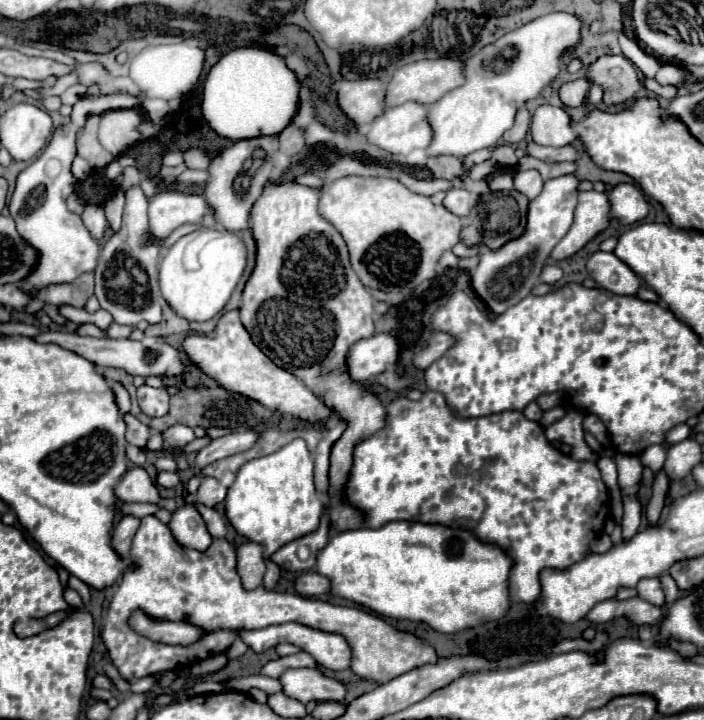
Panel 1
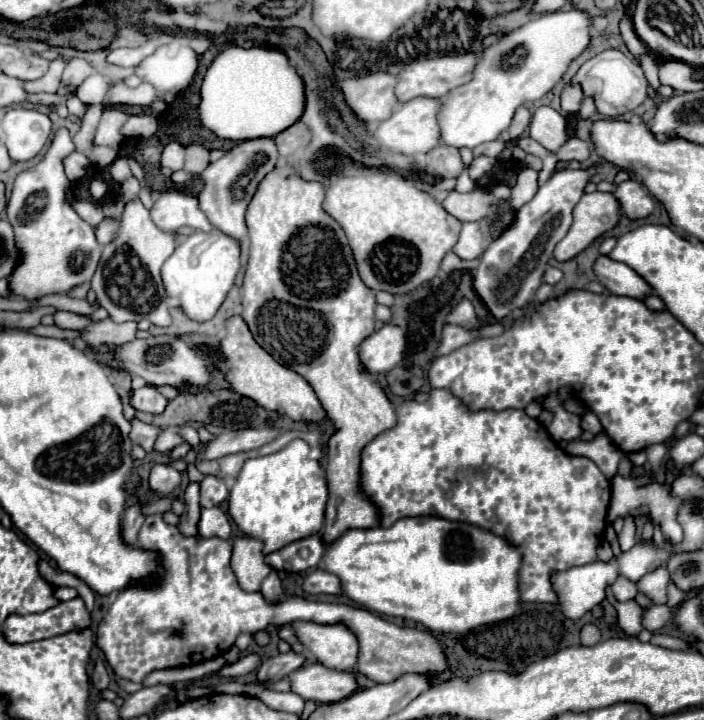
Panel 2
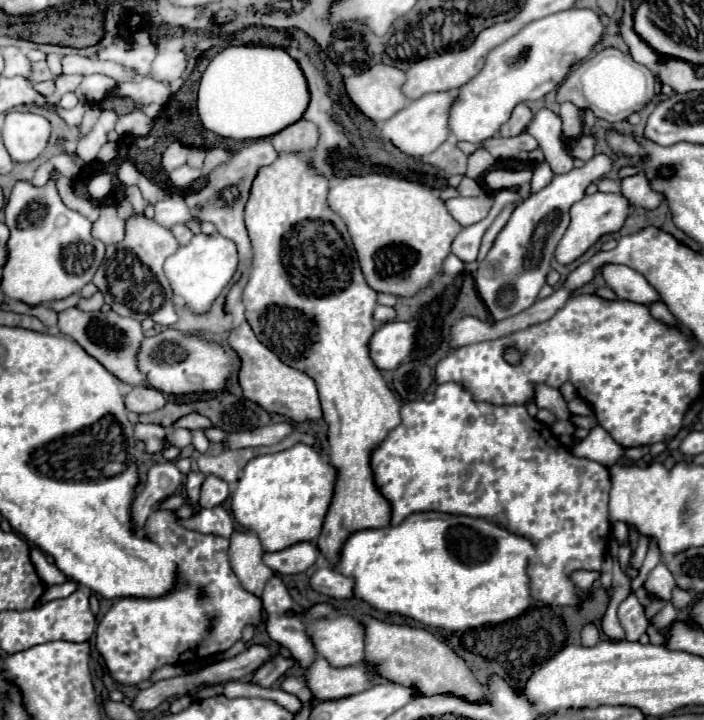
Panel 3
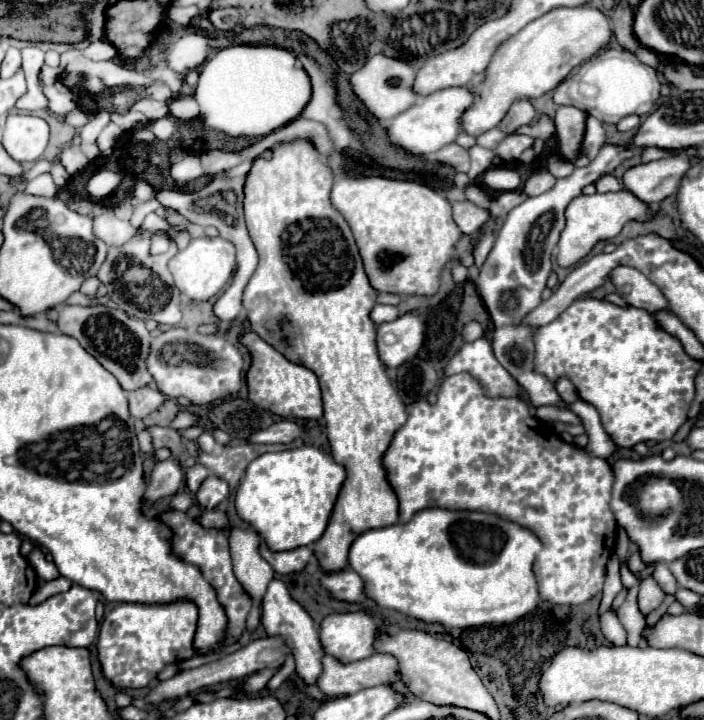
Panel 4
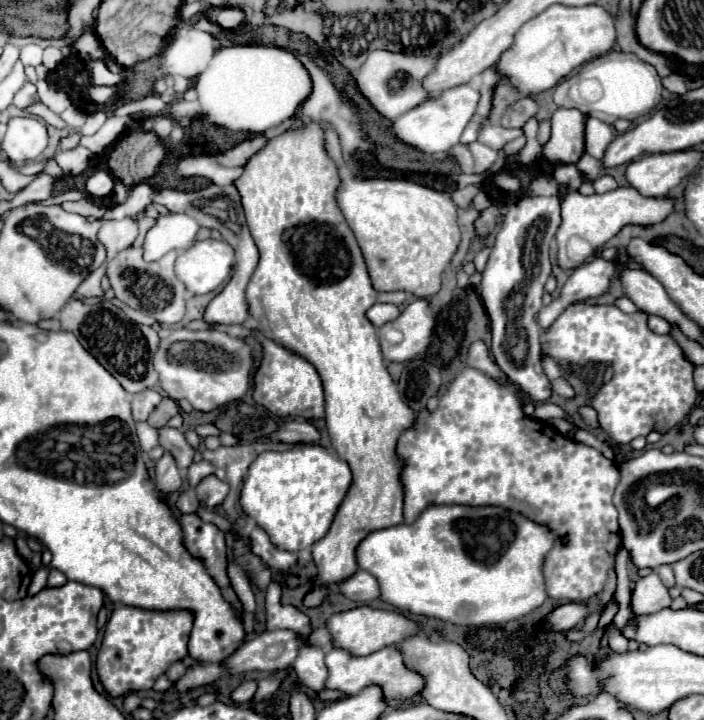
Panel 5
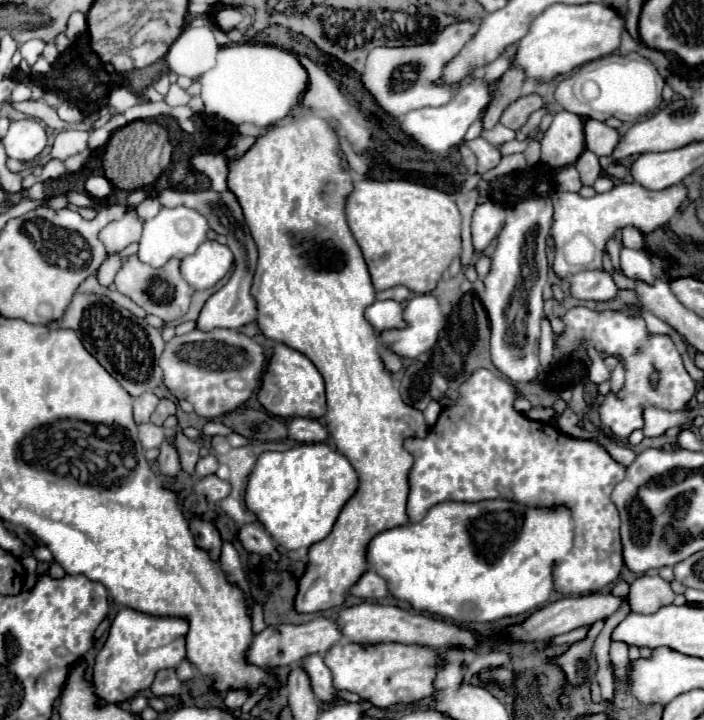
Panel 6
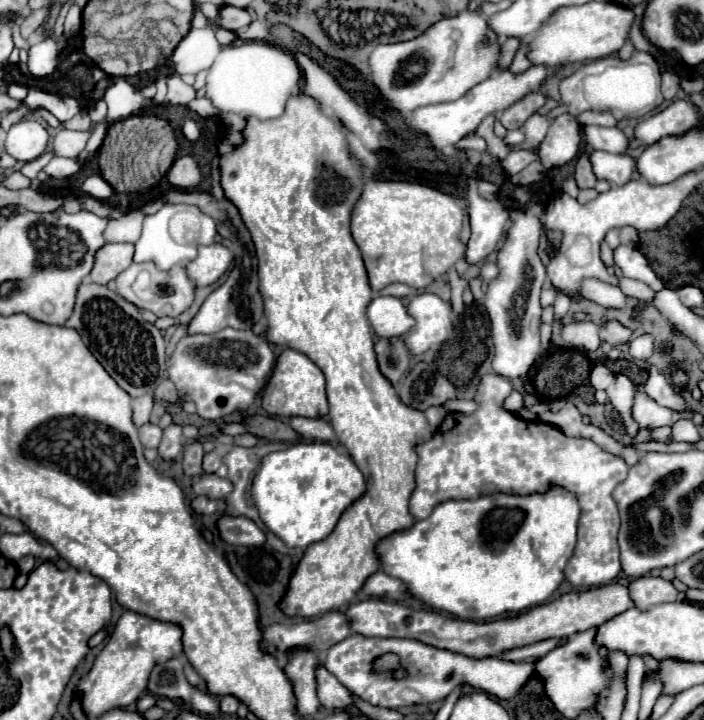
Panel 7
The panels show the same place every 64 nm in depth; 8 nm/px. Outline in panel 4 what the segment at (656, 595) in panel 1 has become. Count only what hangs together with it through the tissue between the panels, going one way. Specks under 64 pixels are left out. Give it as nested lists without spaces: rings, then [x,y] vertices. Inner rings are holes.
[[[656,564],[654,572],[652,572],[652,578],[658,582],[658,586],[660,586],[666,594],[674,594],[674,592],[678,590],[676,578],[672,576],[672,572],[668,570],[666,564]]]

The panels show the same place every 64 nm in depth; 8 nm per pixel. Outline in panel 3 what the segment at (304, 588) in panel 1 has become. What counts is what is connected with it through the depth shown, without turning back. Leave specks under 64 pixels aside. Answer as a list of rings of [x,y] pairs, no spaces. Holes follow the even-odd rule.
[[[322,568],[310,576],[310,588],[326,596],[342,600],[342,598],[352,598],[354,582],[332,568]]]

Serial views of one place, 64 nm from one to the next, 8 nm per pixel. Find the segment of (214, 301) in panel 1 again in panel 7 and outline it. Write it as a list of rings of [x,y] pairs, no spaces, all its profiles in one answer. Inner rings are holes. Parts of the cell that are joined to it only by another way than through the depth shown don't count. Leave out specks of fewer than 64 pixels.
[[[214,242],[200,248],[198,256],[190,260],[184,268],[186,268],[188,278],[198,288],[202,288],[202,286],[214,284],[228,270],[230,264],[232,264],[232,252],[224,244]]]

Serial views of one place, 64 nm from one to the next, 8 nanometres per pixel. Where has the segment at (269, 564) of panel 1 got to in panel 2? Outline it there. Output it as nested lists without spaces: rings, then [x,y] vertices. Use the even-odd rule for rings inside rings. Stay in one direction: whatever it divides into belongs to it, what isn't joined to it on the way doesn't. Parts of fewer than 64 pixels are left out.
[[[272,568],[272,572],[266,576],[266,580],[262,582],[262,588],[260,592],[264,594],[264,598],[268,600],[280,600],[284,596],[282,592],[282,584],[280,584],[280,578],[278,578],[278,572]]]

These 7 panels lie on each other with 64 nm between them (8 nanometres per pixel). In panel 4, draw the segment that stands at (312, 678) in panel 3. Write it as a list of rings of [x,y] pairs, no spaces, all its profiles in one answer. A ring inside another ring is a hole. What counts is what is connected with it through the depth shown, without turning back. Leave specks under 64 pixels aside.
[[[324,654],[322,674],[320,680],[316,680],[316,686],[330,698],[348,696],[364,688],[396,682],[396,668],[398,662],[390,654],[372,654],[370,658],[350,664],[342,664],[336,658]]]

